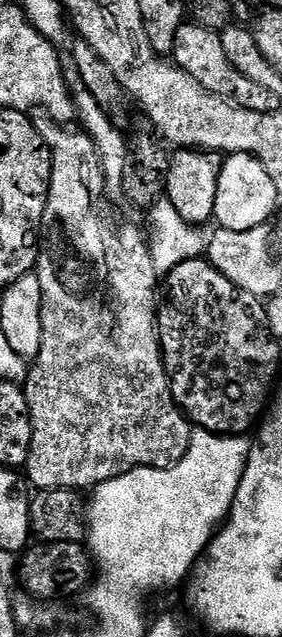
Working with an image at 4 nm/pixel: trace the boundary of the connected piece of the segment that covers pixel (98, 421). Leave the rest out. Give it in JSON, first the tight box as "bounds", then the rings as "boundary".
{"bounds":[22,116,194,490],"boundary":[[[42,116],[35,121],[36,132],[42,138],[51,154],[51,186],[48,191],[44,222],[40,233],[40,261],[36,263],[34,274],[42,286],[42,350],[31,361],[28,378],[22,387],[26,402],[32,411],[32,449],[26,465],[26,476],[31,487],[36,490],[46,488],[74,488],[95,490],[110,478],[125,476],[135,468],[169,468],[178,463],[190,446],[194,431],[187,416],[181,412],[172,397],[170,382],[164,365],[164,352],[160,348],[160,330],[156,326],[158,315],[158,275],[154,272],[152,248],[149,241],[132,224],[123,224],[116,217],[116,208],[103,199],[108,194],[107,180],[104,178],[103,164],[97,154],[96,144],[84,132],[70,134],[67,127]]]}

